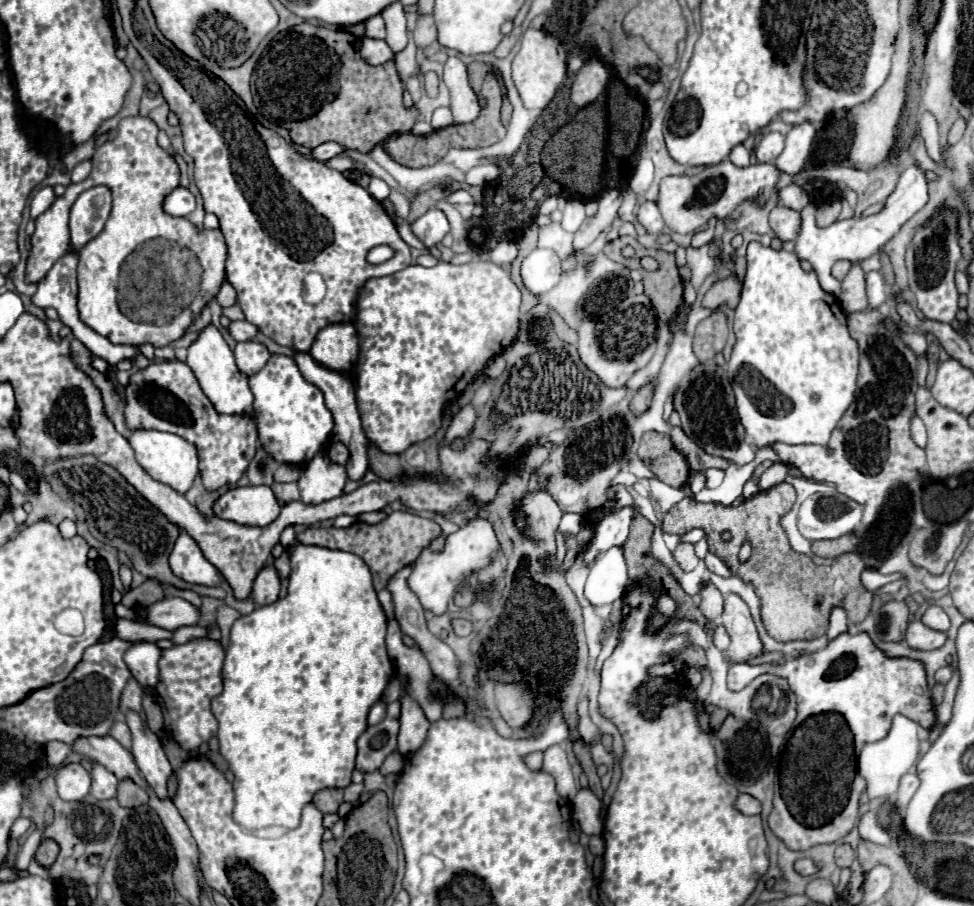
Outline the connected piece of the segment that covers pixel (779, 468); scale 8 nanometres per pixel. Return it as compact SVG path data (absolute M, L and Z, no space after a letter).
M778 462L778 464L772 464L772 466L768 468L768 472L764 472L764 474L762 474L760 488L762 488L762 490L768 490L766 486L776 486L776 484L784 482L784 478L786 478L786 472L788 472L788 466L786 466L786 464L782 464L782 462Z

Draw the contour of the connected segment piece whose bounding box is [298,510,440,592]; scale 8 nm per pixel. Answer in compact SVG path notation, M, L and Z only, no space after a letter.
M390 512L386 516L386 520L382 520L380 524L364 524L364 522L354 522L348 528L306 528L302 534L298 534L298 542L302 544L314 544L314 546L324 546L330 550L344 550L344 552L352 552L356 556L360 556L374 578L374 588L376 592L384 590L388 580L404 566L410 566L418 554L430 544L430 540L434 536L440 534L438 524L434 524L432 520L420 518L416 514L410 512Z

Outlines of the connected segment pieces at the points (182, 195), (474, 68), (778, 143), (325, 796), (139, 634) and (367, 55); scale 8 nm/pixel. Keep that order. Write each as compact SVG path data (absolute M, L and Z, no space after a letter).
M178 186L174 188L166 198L164 198L164 212L170 214L170 216L188 216L192 210L194 210L194 194L184 188L184 186Z
M472 62L472 64L468 66L470 86L472 86L474 90L480 90L480 86L482 86L482 80L484 80L484 76L486 76L490 70L492 70L492 68L490 68L488 64L482 64L482 62Z
M780 132L764 134L758 146L754 148L758 162L774 162L782 150L784 150L784 136Z
M324 788L324 790L316 792L316 796L314 796L312 802L314 802L316 808L320 808L324 814L328 814L328 812L334 814L334 812L338 810L340 802L342 802L342 790L340 790L340 788Z
M117 618L115 630L119 638L131 642L157 642L161 639L171 640L173 636L171 631L124 618Z
M364 38L362 40L362 50L360 50L362 58L372 64L372 66L378 66L378 64L384 64L388 60L394 60L394 52L390 50L390 46L384 42L384 40L372 40L372 38Z

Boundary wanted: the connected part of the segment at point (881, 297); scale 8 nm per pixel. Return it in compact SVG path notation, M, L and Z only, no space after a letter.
M868 272L866 274L866 288L868 288L868 302L870 308L878 308L886 300L886 284L882 274L878 272Z

